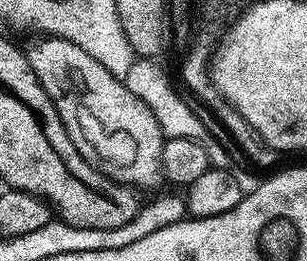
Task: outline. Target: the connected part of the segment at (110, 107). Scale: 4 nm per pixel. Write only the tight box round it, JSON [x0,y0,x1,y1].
[28,37,164,190]

